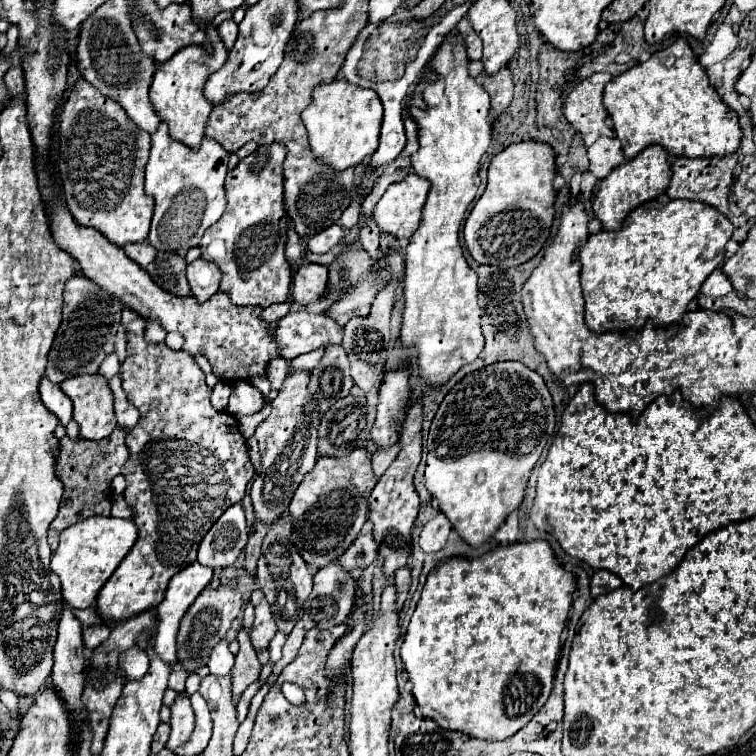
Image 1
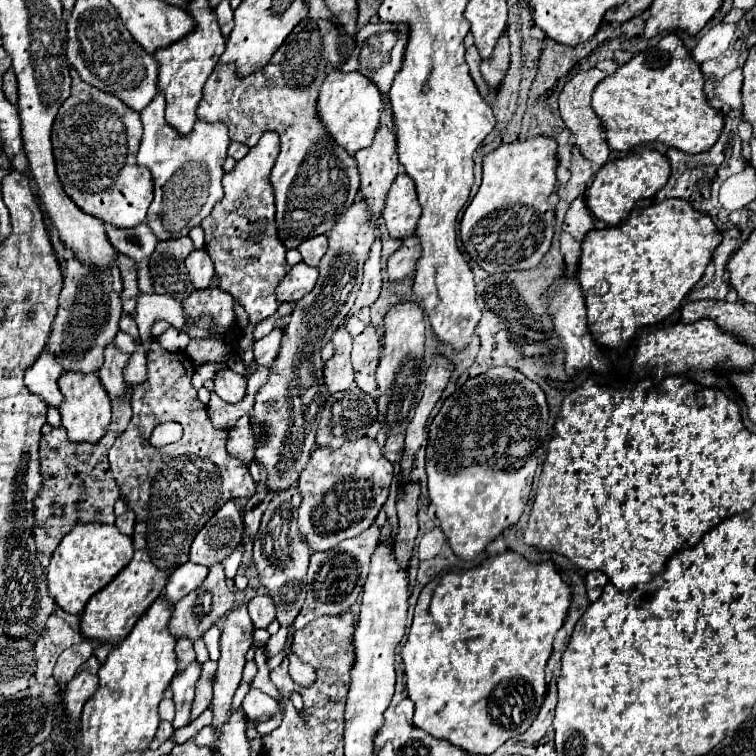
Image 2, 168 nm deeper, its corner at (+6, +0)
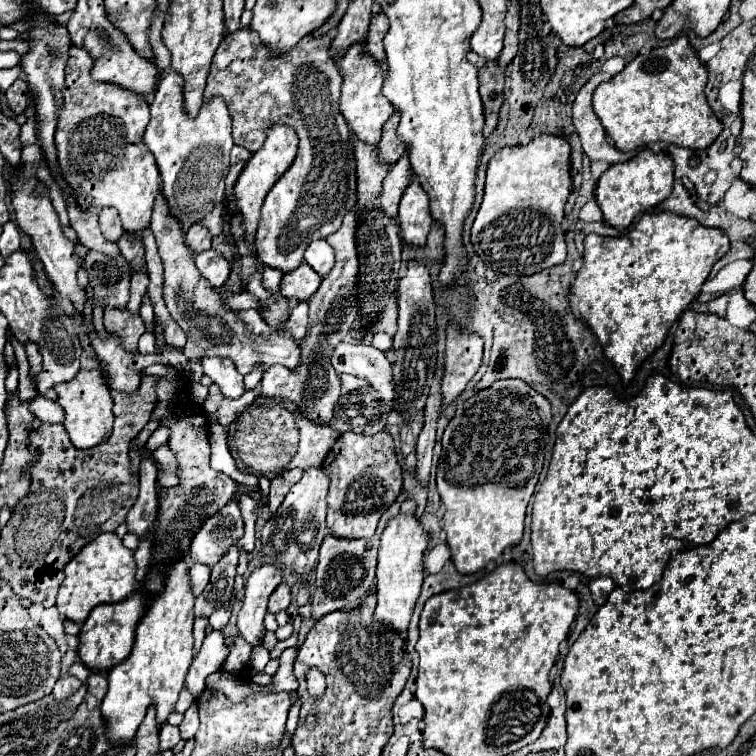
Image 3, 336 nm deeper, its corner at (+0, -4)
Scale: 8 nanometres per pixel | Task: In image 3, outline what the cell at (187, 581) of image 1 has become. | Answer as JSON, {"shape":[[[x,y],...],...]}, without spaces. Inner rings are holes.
{"shape":[[[194,564],[190,568],[190,580],[192,580],[192,592],[194,592],[194,596],[202,594],[202,590],[206,588],[206,584],[210,580],[210,568],[206,564]]]}

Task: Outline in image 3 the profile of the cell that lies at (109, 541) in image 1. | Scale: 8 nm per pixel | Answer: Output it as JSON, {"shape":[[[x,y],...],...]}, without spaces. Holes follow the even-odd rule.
{"shape":[[[106,532],[102,536],[96,536],[90,544],[86,544],[64,568],[64,582],[60,584],[58,590],[58,598],[56,598],[56,608],[58,612],[72,620],[82,624],[90,610],[98,604],[114,604],[114,602],[122,602],[126,600],[134,590],[134,576],[136,576],[136,562],[134,562],[134,552],[128,550],[122,540],[112,534]]]}

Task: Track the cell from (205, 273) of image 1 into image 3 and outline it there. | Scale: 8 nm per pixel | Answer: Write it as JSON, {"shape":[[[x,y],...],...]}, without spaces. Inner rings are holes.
{"shape":[[[206,250],[200,252],[196,256],[196,266],[200,270],[200,274],[214,286],[214,288],[222,288],[224,282],[230,276],[230,264],[228,260],[216,252],[216,250]]]}

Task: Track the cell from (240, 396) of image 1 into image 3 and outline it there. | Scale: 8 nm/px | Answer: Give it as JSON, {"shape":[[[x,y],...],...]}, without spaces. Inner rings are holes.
{"shape":[[[206,356],[202,360],[202,366],[204,366],[204,374],[220,386],[220,392],[226,398],[238,398],[244,394],[244,376],[238,374],[230,358],[218,358],[218,356],[208,358]]]}

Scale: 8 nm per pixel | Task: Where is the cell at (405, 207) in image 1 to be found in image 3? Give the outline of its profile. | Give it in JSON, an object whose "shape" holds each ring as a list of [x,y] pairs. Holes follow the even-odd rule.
{"shape":[[[412,182],[400,202],[398,212],[402,238],[410,242],[412,246],[424,246],[426,236],[432,228],[432,216],[430,216],[430,198],[424,192],[424,188],[418,182]]]}

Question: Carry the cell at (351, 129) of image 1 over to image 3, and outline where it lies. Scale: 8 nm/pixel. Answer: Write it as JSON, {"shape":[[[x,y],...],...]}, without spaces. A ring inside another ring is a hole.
{"shape":[[[364,38],[358,40],[356,44],[352,44],[350,50],[344,54],[344,58],[340,60],[340,74],[344,78],[344,82],[342,82],[342,96],[340,96],[340,110],[342,110],[342,114],[344,114],[344,118],[346,118],[348,126],[350,126],[350,130],[358,136],[358,140],[362,140],[366,144],[378,144],[382,126],[394,114],[394,106],[382,94],[382,86],[384,86],[384,80],[386,80],[386,70],[366,52],[366,40]]]}

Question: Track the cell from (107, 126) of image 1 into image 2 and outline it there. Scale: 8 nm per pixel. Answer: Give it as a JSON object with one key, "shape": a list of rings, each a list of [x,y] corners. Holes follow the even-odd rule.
{"shape":[[[72,70],[72,94],[54,120],[52,146],[64,192],[82,212],[116,228],[136,228],[144,222],[152,202],[152,176],[136,162],[140,136],[140,114],[128,110],[116,96],[82,82]]]}

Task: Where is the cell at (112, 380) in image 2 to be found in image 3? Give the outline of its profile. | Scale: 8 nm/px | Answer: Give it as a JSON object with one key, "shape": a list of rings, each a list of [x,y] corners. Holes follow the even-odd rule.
{"shape":[[[105,308],[104,326],[114,336],[122,338],[122,344],[124,344],[124,348],[128,352],[136,352],[138,350],[138,338],[146,332],[146,324],[140,318],[140,314],[132,314],[128,308],[124,308],[124,310]]]}

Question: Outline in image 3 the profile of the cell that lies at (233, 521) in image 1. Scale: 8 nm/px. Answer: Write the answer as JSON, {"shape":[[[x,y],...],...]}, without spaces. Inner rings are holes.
{"shape":[[[230,500],[226,508],[220,508],[210,520],[204,520],[202,528],[194,534],[190,544],[192,562],[214,566],[226,550],[242,538],[244,524],[236,502]]]}

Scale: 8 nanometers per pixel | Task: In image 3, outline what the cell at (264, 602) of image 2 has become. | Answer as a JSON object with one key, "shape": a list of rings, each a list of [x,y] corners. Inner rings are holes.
{"shape":[[[282,582],[282,584],[280,584],[274,592],[272,592],[272,596],[270,596],[268,612],[276,614],[276,612],[280,612],[280,610],[286,610],[286,608],[290,606],[290,602],[292,602],[292,592],[290,592],[290,586]]]}

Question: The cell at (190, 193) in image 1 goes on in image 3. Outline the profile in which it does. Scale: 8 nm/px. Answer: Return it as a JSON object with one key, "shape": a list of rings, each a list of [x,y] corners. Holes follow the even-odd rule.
{"shape":[[[170,70],[158,84],[154,100],[150,104],[150,124],[144,134],[144,144],[154,154],[160,176],[162,192],[168,200],[170,212],[182,222],[184,228],[200,222],[214,204],[222,202],[224,178],[230,170],[230,150],[232,142],[232,120],[226,104],[220,96],[210,98],[202,104],[196,118],[190,118],[184,110],[182,100],[182,76]]]}

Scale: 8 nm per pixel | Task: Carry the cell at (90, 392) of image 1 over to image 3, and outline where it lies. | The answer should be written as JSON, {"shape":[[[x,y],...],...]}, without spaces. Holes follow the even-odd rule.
{"shape":[[[80,370],[70,382],[56,384],[54,388],[58,394],[58,404],[66,412],[62,424],[76,448],[80,448],[80,450],[94,448],[110,436],[112,422],[114,422],[114,414],[112,414],[114,402],[110,396],[110,388],[100,370]]]}

